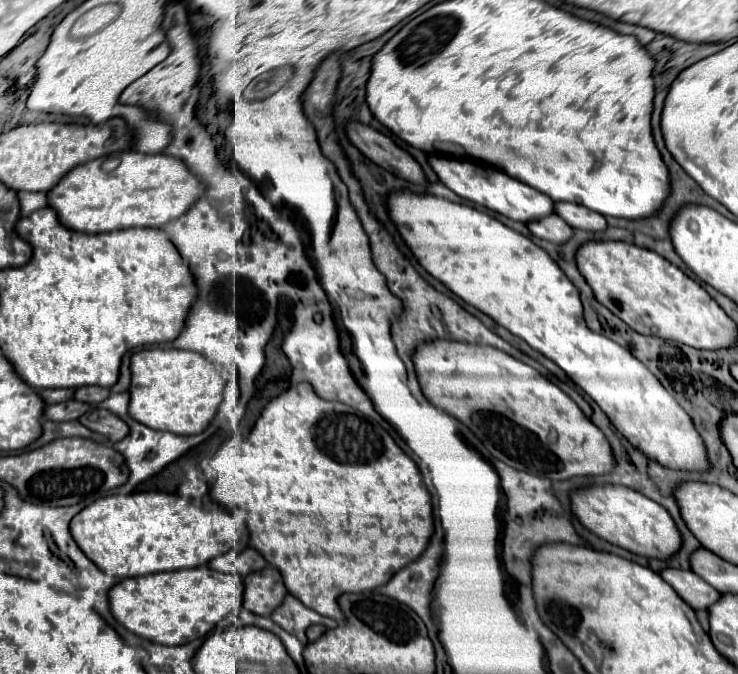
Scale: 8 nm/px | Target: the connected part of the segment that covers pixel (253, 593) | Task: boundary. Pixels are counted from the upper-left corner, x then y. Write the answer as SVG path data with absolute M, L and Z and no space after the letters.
M267 566L263 570L245 576L245 608L259 616L271 616L271 612L283 602L287 588L277 568Z

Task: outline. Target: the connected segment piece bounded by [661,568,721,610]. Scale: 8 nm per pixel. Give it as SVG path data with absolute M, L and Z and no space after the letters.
M667 568L661 572L661 576L695 610L709 610L709 606L713 606L721 598L721 594L713 586L709 586L703 578L693 572Z

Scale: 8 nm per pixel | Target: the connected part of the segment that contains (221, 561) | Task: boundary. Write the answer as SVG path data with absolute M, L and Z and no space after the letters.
M231 550L231 552L223 554L223 556L213 558L213 560L209 562L209 566L211 566L213 570L219 570L219 572L229 572L229 568L231 568L231 556L235 556L235 550Z

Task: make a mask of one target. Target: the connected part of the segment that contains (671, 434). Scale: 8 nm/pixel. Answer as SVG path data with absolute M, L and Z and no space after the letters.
M393 192L389 214L419 264L431 276L565 370L599 404L611 424L649 460L683 472L707 472L711 468L705 442L691 416L643 362L617 342L585 326L579 290L543 248L485 212L433 194Z

